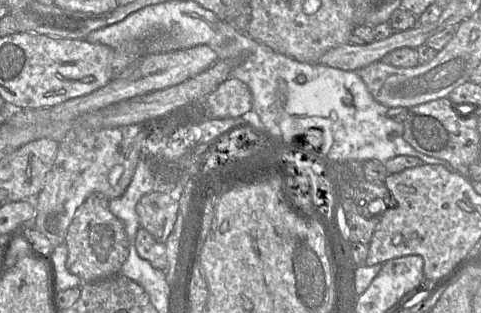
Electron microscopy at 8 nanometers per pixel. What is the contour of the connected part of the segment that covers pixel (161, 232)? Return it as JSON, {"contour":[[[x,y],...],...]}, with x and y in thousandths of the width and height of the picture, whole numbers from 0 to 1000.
{"contour":[[[314,610],[283,655],[291,725],[299,728],[328,776],[343,776],[356,748],[372,665],[372,639],[362,639],[343,610]]]}

